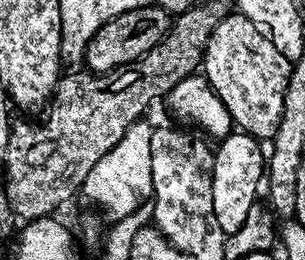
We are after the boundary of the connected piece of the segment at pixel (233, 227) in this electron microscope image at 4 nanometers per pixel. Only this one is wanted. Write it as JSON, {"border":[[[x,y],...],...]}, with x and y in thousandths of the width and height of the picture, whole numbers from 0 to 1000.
{"border":[[[764,512],[718,538],[715,562],[705,569],[708,615],[695,685],[702,696],[702,835],[715,835],[715,865],[734,885],[738,908],[780,896],[780,881],[793,881],[793,850],[807,850],[807,819],[820,819],[820,804],[843,792],[839,731],[849,719],[856,731],[859,692],[872,673],[872,596],[869,585],[852,585],[852,565],[856,554],[823,519]]]}

